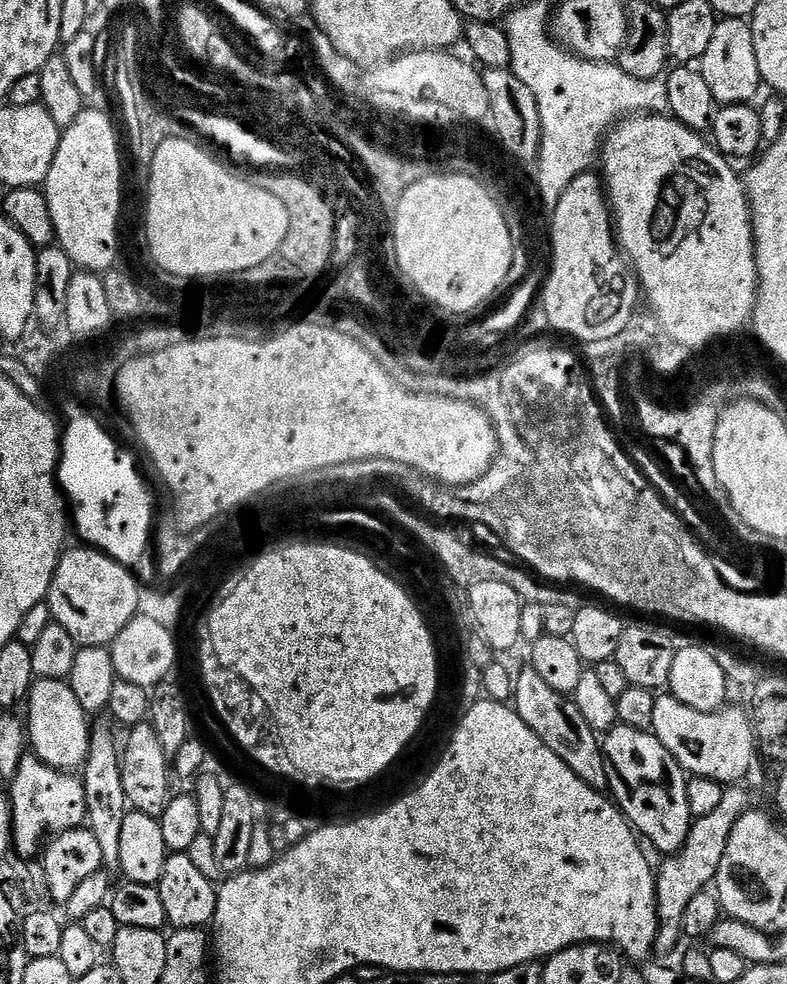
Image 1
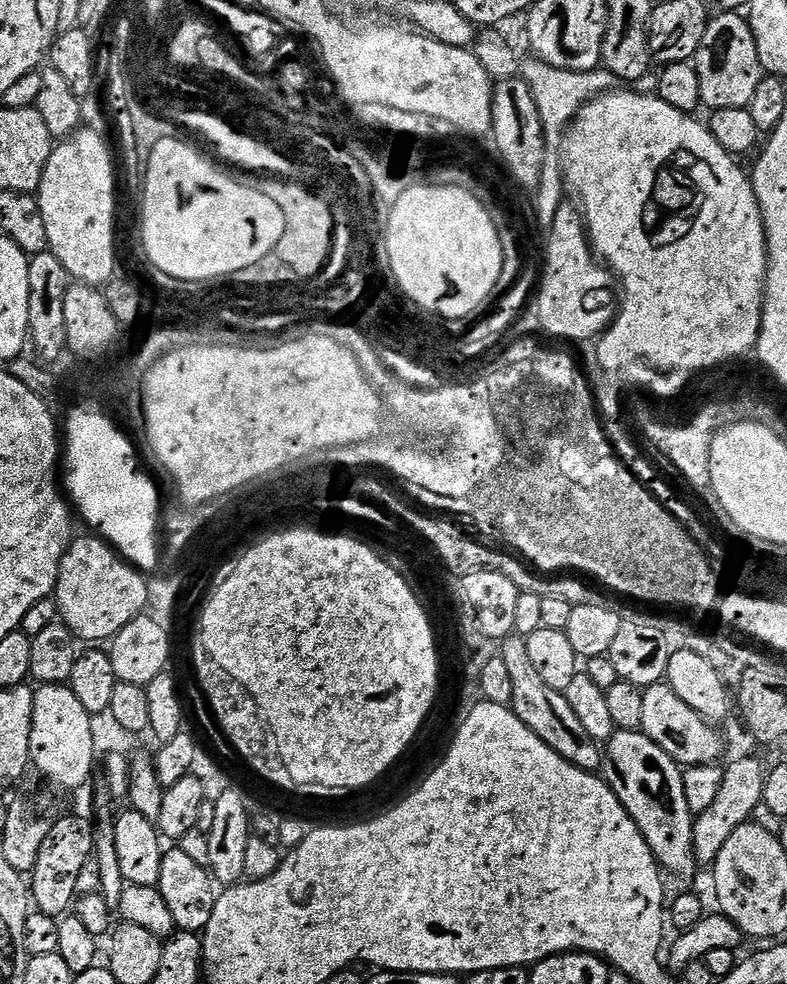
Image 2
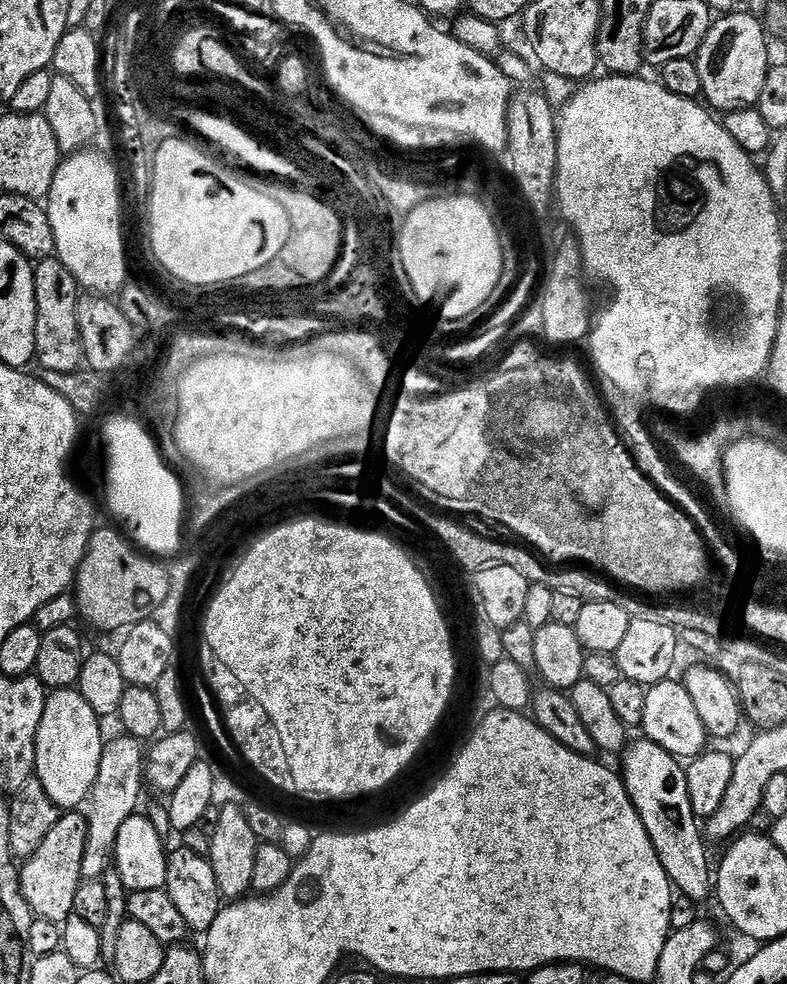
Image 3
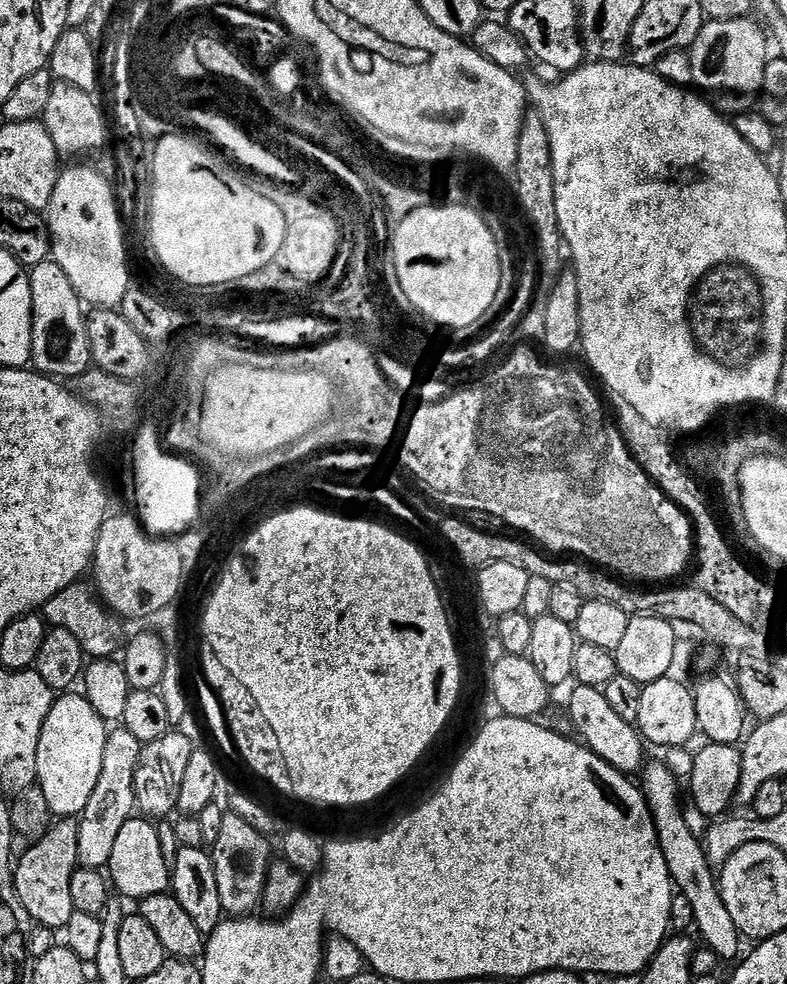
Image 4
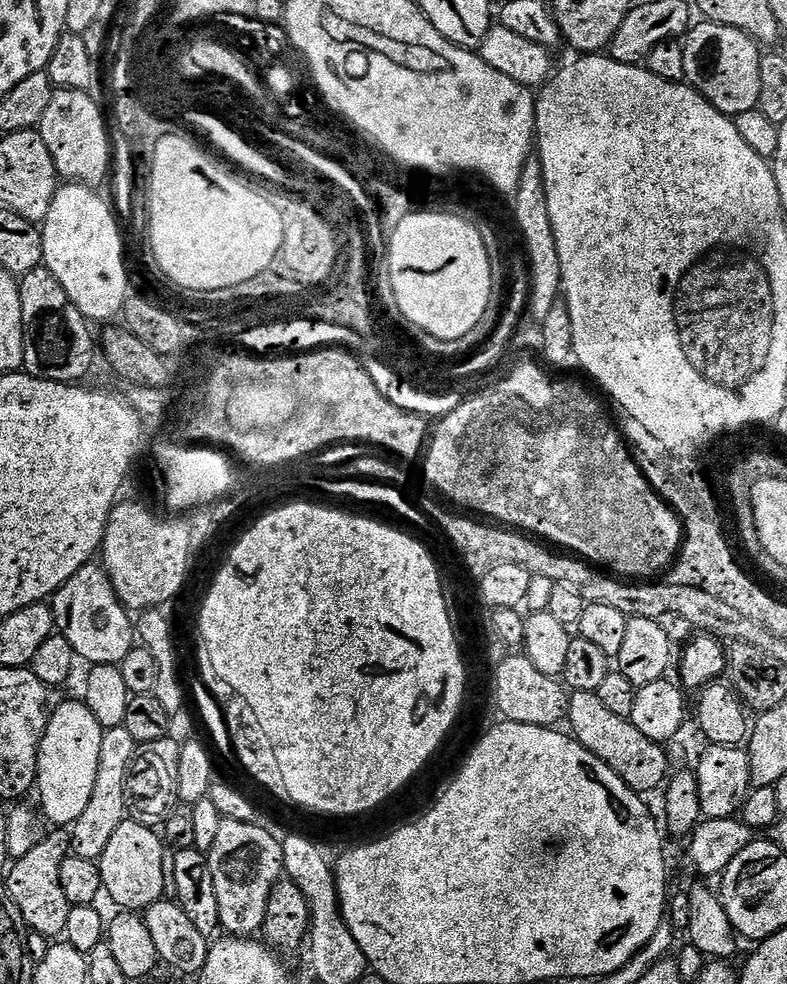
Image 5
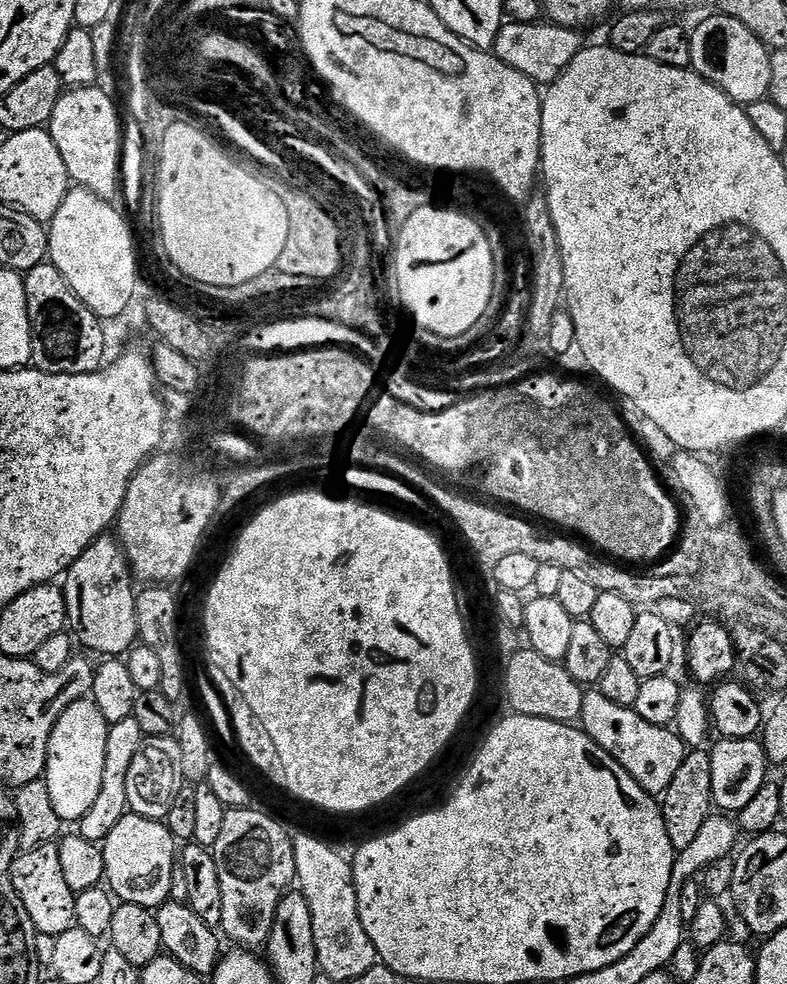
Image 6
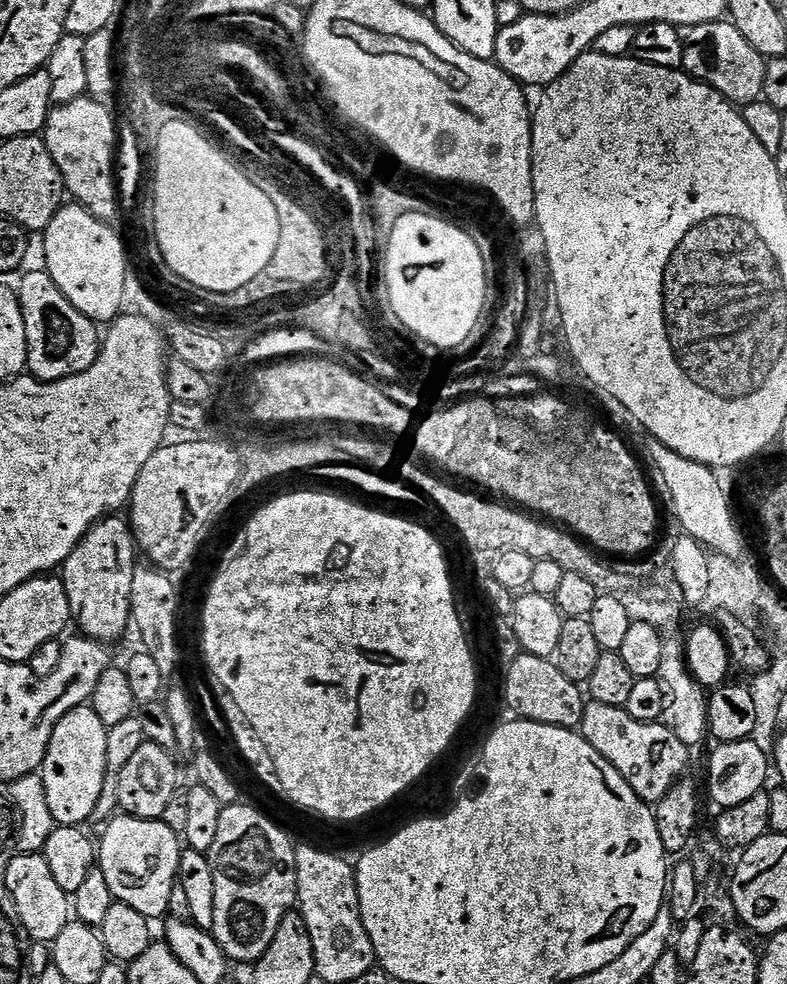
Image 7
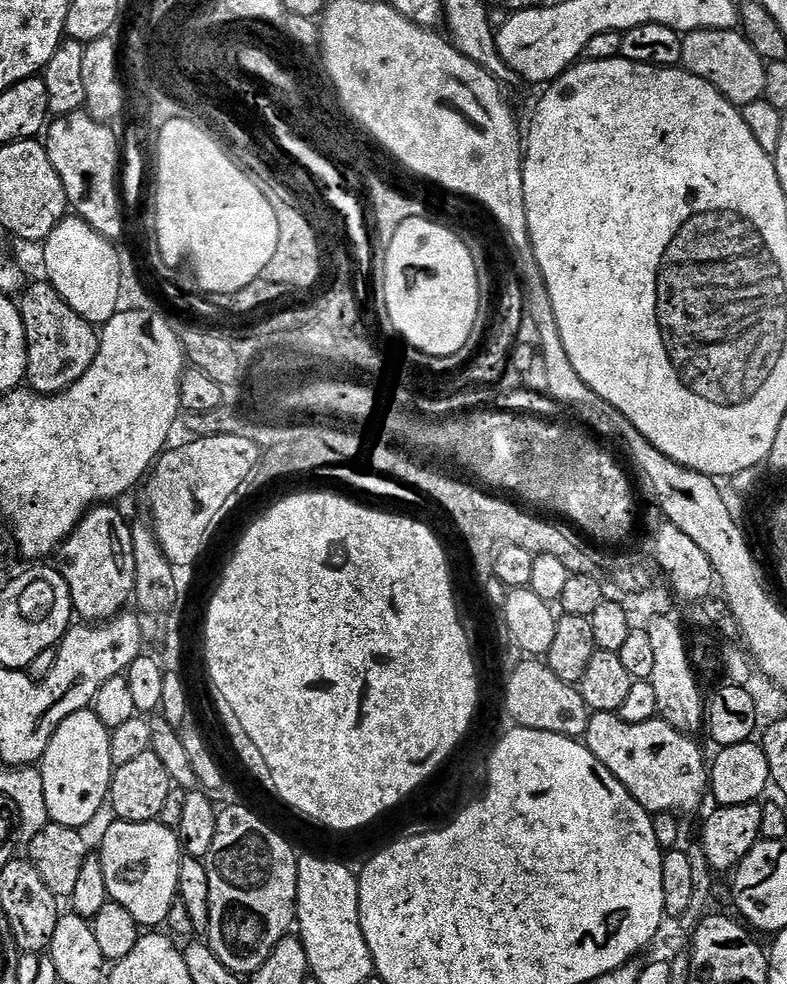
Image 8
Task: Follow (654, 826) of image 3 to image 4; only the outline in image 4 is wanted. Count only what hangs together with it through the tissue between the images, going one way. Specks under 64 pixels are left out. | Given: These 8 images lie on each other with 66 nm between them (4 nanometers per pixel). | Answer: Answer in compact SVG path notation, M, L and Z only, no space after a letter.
M651 764L643 769L642 791L644 800L652 811L652 821L656 827L660 849L668 863L668 872L672 876L675 891L689 899L691 909L694 910L694 928L695 931L700 931L703 943L721 961L735 961L741 955L742 937L738 926L734 926L734 918L730 918L730 910L726 910L726 902L722 902L718 876L704 853L701 837L698 832L696 836L695 830L688 825L688 820L684 817L684 808L680 805L680 784L666 765Z

